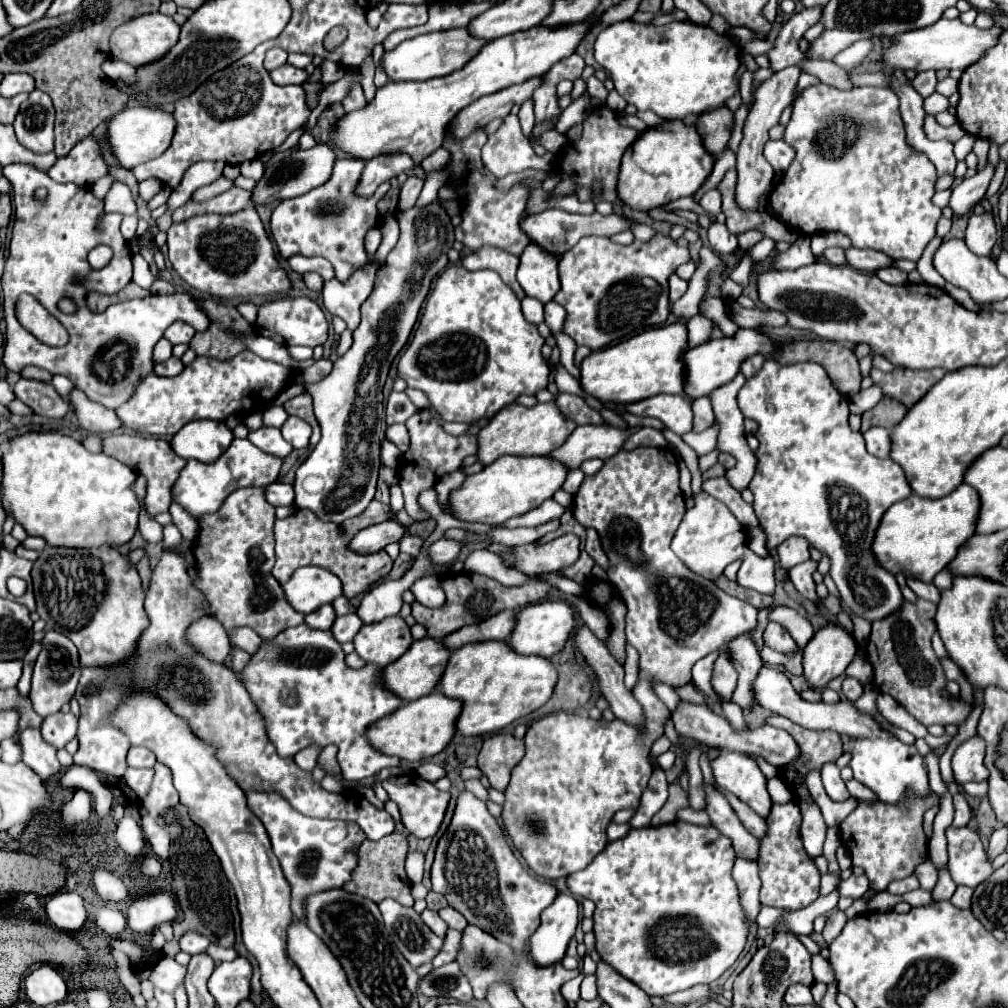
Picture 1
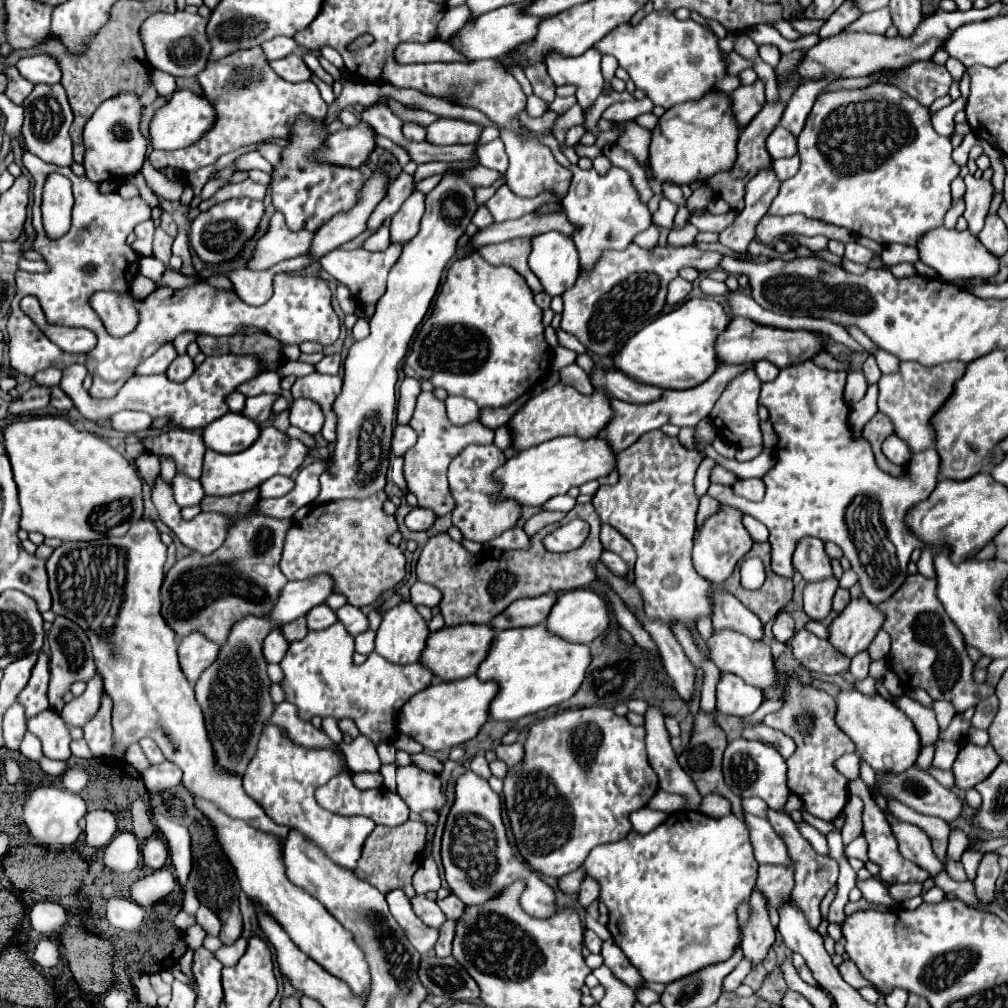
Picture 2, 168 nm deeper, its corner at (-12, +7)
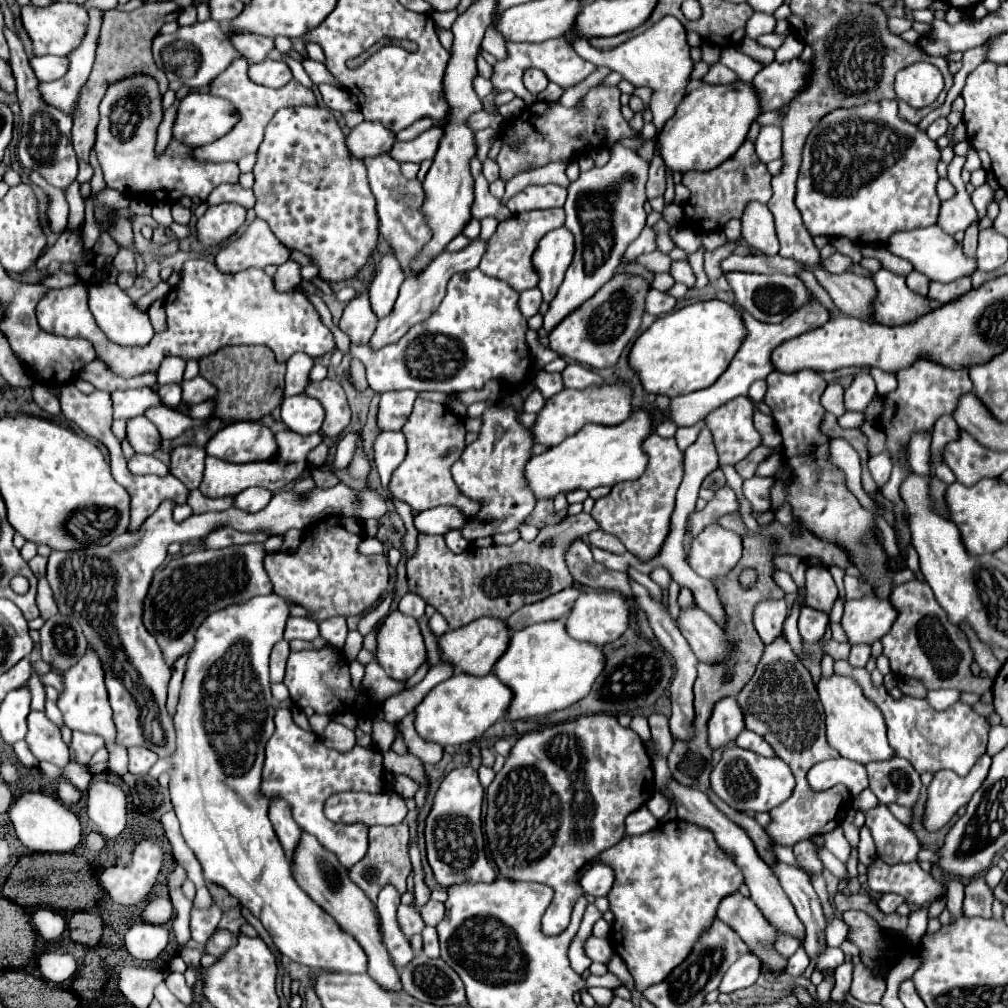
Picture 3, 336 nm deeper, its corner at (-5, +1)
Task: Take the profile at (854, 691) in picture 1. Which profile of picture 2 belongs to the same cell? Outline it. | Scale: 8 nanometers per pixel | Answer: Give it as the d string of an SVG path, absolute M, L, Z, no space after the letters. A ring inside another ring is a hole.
M864 650L864 652L860 652L860 654L856 654L854 658L852 658L852 664L850 664L850 674L854 676L854 678L858 678L858 680L862 680L862 678L866 678L868 676L868 666L870 666L870 654Z

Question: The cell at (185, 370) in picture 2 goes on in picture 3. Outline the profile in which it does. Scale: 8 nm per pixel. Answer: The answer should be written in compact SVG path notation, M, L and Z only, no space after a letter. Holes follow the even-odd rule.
M163 384L163 386L159 386L157 394L165 402L165 406L173 408L173 406L177 406L177 402L181 402L181 384Z

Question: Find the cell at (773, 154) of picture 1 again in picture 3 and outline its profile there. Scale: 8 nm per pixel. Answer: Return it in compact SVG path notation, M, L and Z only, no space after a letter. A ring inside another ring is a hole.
M763 126L757 140L755 140L755 150L761 162L771 162L779 160L783 156L781 148L781 128L779 126Z

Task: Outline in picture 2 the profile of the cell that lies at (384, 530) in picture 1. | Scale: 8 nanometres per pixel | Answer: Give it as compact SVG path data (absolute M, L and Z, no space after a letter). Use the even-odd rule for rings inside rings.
M414 508L414 510L406 516L406 526L408 526L410 530L428 530L428 528L434 524L436 518L438 518L438 516L436 516L434 512L428 512L426 508Z

